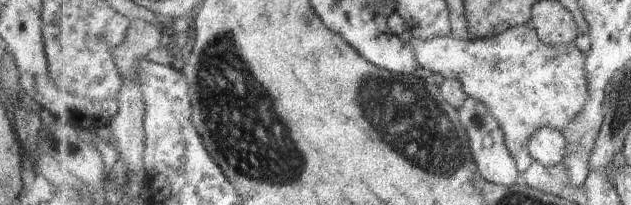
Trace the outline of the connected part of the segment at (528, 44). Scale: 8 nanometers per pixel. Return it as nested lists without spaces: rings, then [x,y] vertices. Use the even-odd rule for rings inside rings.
[[[521,25],[506,30],[504,33],[486,39],[459,39],[451,37],[435,37],[424,41],[412,37],[417,62],[420,66],[433,73],[439,73],[446,79],[461,81],[469,97],[484,102],[498,120],[504,130],[508,149],[516,159],[521,174],[527,170],[534,160],[529,150],[532,138],[543,127],[561,131],[564,135],[573,121],[584,113],[590,97],[588,71],[586,70],[587,52],[579,50],[574,43],[551,46],[545,44],[537,34],[535,27]]]

